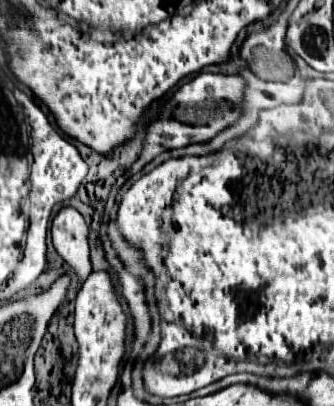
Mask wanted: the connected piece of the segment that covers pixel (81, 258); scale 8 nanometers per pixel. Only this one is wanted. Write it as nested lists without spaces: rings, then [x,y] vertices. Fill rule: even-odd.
[[[62,208],[52,220],[52,242],[62,260],[76,274],[76,292],[80,292],[82,282],[92,274],[90,254],[88,254],[88,226],[82,214],[74,208]]]

